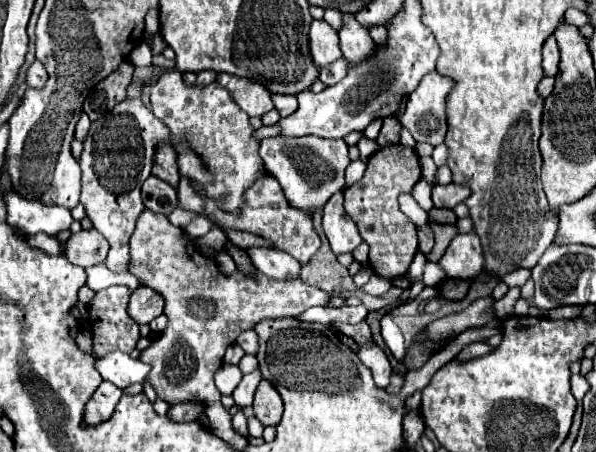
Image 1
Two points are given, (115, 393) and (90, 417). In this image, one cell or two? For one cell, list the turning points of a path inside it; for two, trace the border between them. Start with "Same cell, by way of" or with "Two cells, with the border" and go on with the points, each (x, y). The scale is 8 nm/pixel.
Same cell, by way of (101, 405), (93, 407)

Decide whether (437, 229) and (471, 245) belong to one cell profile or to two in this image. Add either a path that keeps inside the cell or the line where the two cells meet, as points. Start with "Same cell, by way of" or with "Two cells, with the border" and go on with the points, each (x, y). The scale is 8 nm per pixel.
Two cells, with the border (438, 262), (443, 258), (443, 254), (447, 251), (451, 240), (459, 233)

